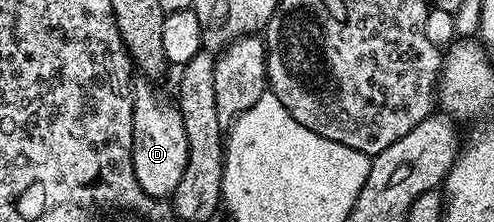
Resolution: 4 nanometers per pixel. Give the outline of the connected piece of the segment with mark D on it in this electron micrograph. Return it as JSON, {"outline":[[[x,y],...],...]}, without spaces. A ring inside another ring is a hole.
{"outline":[[[138,79],[133,86],[133,169],[139,186],[152,196],[172,197],[175,186],[179,186],[179,178],[183,178],[183,170],[187,170],[189,147],[187,146],[187,130],[183,130],[183,118],[176,103],[171,102],[161,92],[152,88],[150,81]]]}

